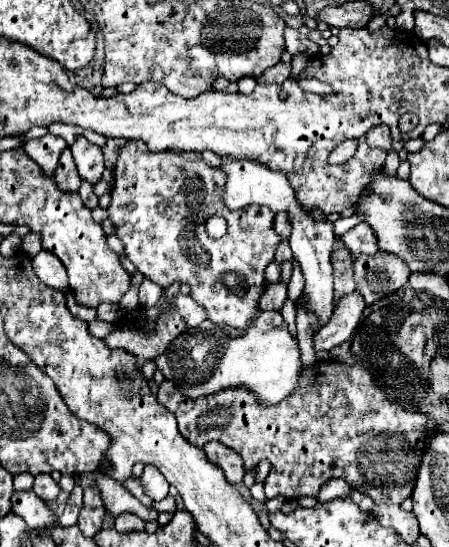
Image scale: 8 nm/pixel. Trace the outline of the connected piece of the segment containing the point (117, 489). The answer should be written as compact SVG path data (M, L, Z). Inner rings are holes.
M98 472L82 474L78 478L78 484L82 488L90 488L96 484L98 492L102 494L104 506L112 516L120 516L122 512L132 512L132 514L140 516L142 520L156 520L158 518L158 512L154 508L146 508L144 504L140 504L140 500L134 498L120 482L114 482L108 476L102 476Z

